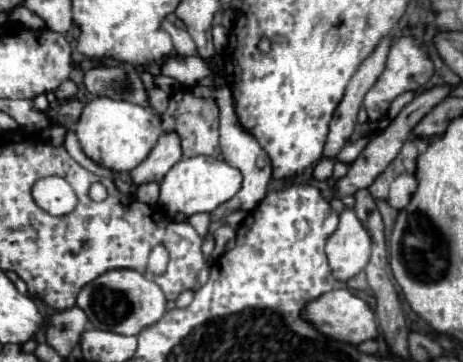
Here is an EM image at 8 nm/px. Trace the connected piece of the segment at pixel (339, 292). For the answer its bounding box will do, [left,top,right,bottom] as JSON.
[301,289,377,345]

